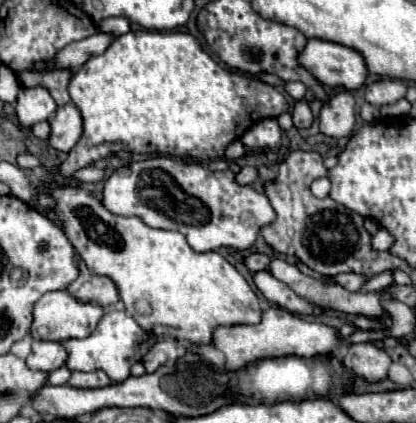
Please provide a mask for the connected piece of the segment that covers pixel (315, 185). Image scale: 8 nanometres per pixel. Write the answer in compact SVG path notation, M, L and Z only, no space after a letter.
M322 177L311 184L311 192L318 198L325 198L329 195L331 182L328 177Z

